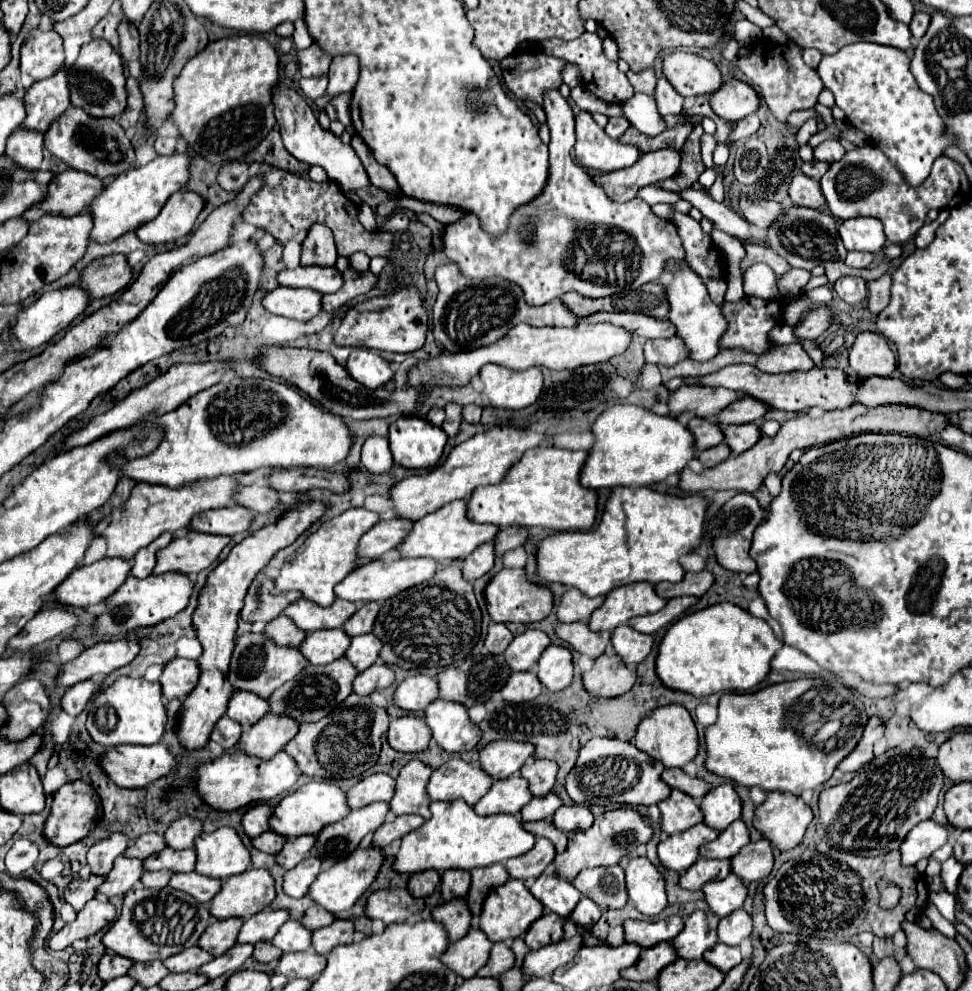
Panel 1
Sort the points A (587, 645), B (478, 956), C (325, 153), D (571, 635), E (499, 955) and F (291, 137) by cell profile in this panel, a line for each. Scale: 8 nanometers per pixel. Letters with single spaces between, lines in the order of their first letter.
A D
B
C F
E

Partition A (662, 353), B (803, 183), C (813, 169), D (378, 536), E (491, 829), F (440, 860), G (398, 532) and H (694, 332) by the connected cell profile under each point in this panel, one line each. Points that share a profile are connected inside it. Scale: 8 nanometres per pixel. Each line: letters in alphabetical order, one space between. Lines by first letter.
A
B
C
D G
E F
H

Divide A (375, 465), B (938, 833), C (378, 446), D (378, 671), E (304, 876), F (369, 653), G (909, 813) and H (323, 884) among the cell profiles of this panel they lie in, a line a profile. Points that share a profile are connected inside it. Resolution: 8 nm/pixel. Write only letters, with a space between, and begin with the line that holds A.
A C
B
D
E
F
G
H

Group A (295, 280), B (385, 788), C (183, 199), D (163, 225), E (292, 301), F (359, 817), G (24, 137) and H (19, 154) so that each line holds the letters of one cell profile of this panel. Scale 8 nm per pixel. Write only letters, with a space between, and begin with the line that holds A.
A
B
C D
E
F
G H

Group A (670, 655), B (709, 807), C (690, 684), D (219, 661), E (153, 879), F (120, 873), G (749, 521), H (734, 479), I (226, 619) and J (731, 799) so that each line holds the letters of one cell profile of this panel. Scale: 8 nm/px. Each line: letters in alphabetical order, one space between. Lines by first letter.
A C
B J
D I
E
F
G
H

